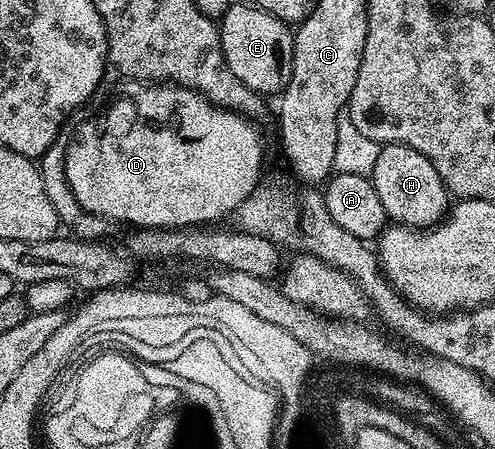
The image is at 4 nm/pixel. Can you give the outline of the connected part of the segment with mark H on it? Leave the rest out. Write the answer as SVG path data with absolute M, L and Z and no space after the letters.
M386 144L381 149L372 174L375 194L383 202L386 217L394 225L406 228L427 228L444 217L451 207L451 194L439 178L435 166L419 150L406 144Z

